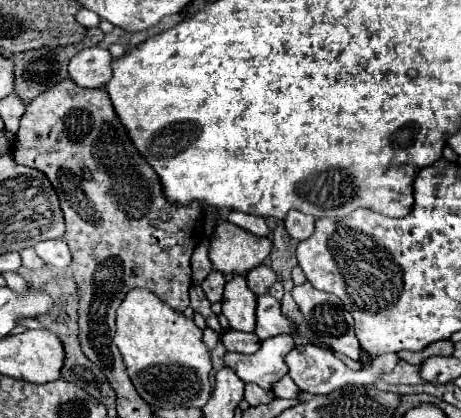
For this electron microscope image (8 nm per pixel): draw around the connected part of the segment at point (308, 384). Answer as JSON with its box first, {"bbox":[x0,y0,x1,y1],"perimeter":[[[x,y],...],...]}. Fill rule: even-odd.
{"bbox":[287,346,399,394],"perimeter":[[[297,346],[297,348],[293,348],[293,350],[287,354],[289,376],[291,376],[293,382],[295,382],[303,392],[307,392],[307,394],[327,394],[327,392],[339,390],[339,388],[347,385],[371,385],[378,378],[381,378],[383,374],[391,372],[391,370],[397,366],[397,362],[399,362],[399,356],[397,356],[395,352],[377,356],[377,358],[371,362],[371,366],[363,368],[360,362],[345,358],[343,354],[335,354],[335,356],[333,356],[329,350],[323,350],[323,348],[319,348],[319,346]],[[335,356],[337,356],[339,360],[337,360]],[[341,360],[343,360],[349,368],[358,371],[349,370]]]}

